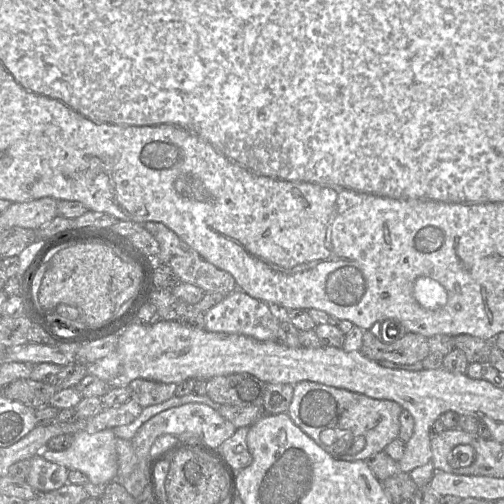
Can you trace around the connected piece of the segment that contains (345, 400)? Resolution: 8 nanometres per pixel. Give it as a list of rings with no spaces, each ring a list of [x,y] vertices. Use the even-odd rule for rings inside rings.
[[[301,381],[294,385],[293,398],[287,414],[295,425],[334,458],[365,461],[371,455],[383,451],[390,442],[398,438],[402,410],[395,401],[378,400],[342,388]],[[326,429],[350,430],[352,435],[336,439],[332,447],[326,446],[320,439],[321,432]]]

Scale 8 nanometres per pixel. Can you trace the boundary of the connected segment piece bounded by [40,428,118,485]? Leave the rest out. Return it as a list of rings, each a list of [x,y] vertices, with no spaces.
[[[111,428],[94,433],[79,431],[67,449],[54,451],[45,447],[40,454],[49,462],[82,472],[95,485],[107,485],[118,475],[116,440]]]

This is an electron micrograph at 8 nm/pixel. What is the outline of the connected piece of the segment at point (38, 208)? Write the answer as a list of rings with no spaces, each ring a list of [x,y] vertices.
[[[51,197],[11,203],[1,213],[4,230],[11,227],[38,230],[57,216],[57,203],[57,200]]]

